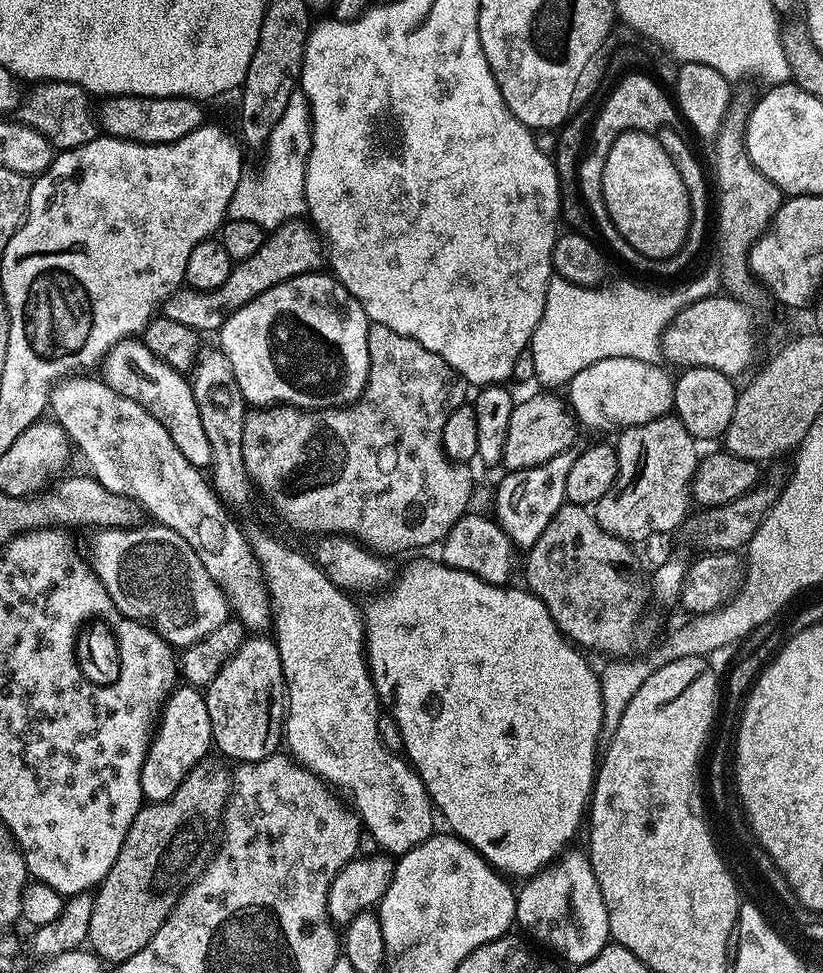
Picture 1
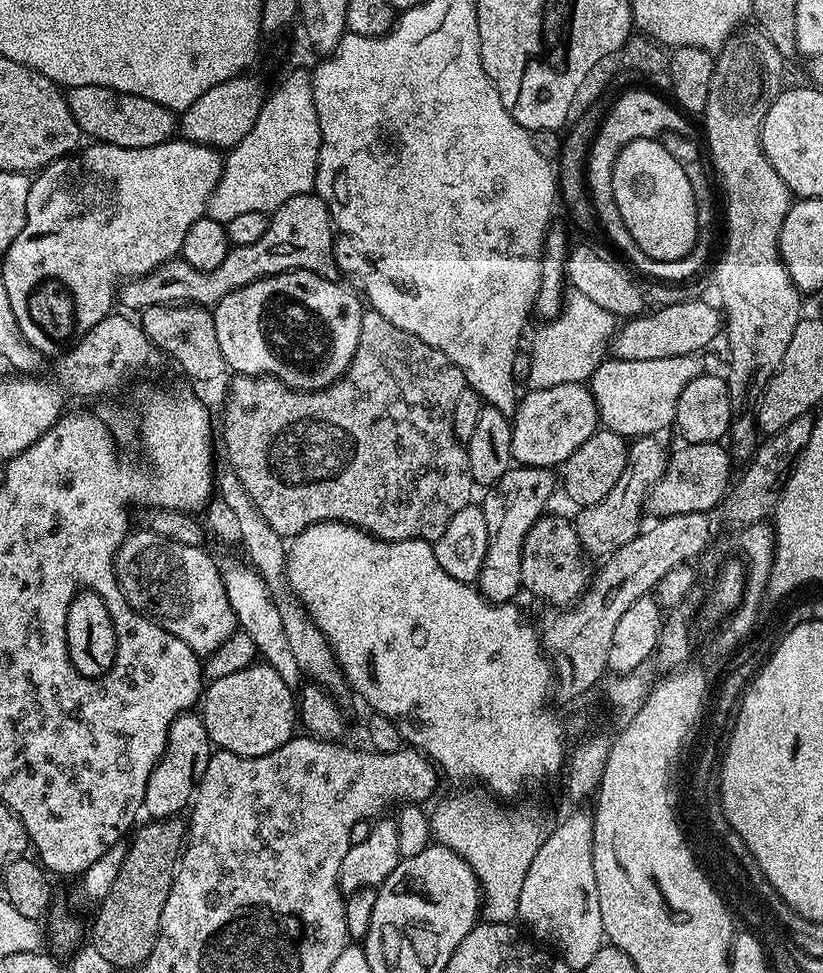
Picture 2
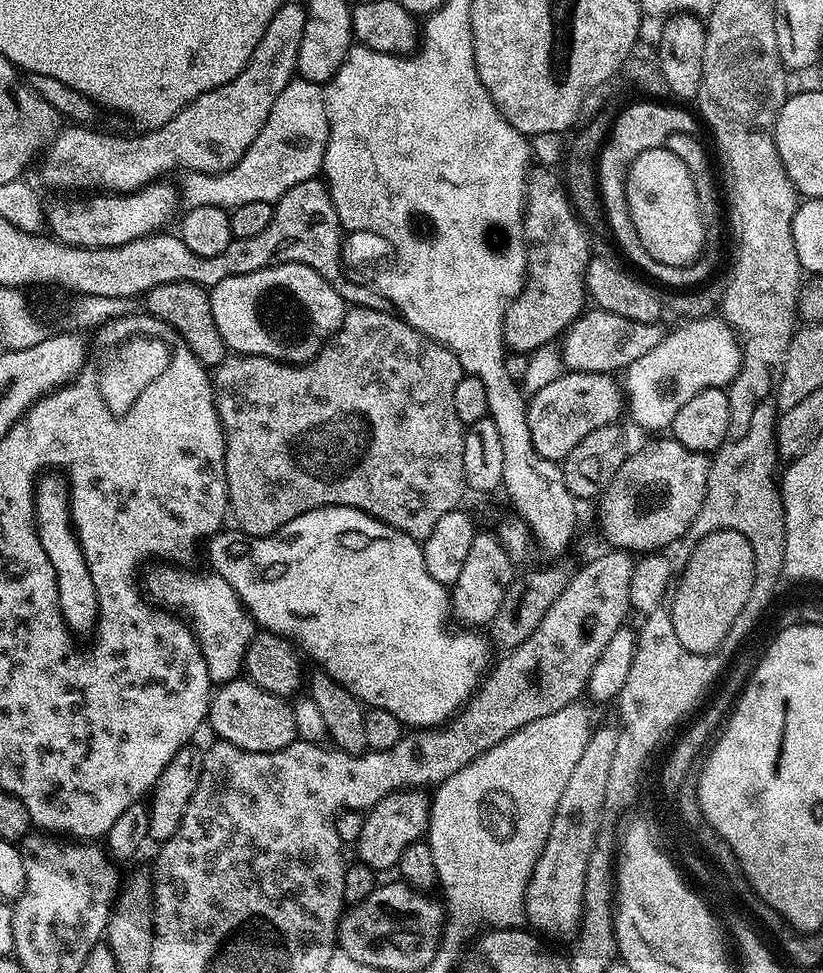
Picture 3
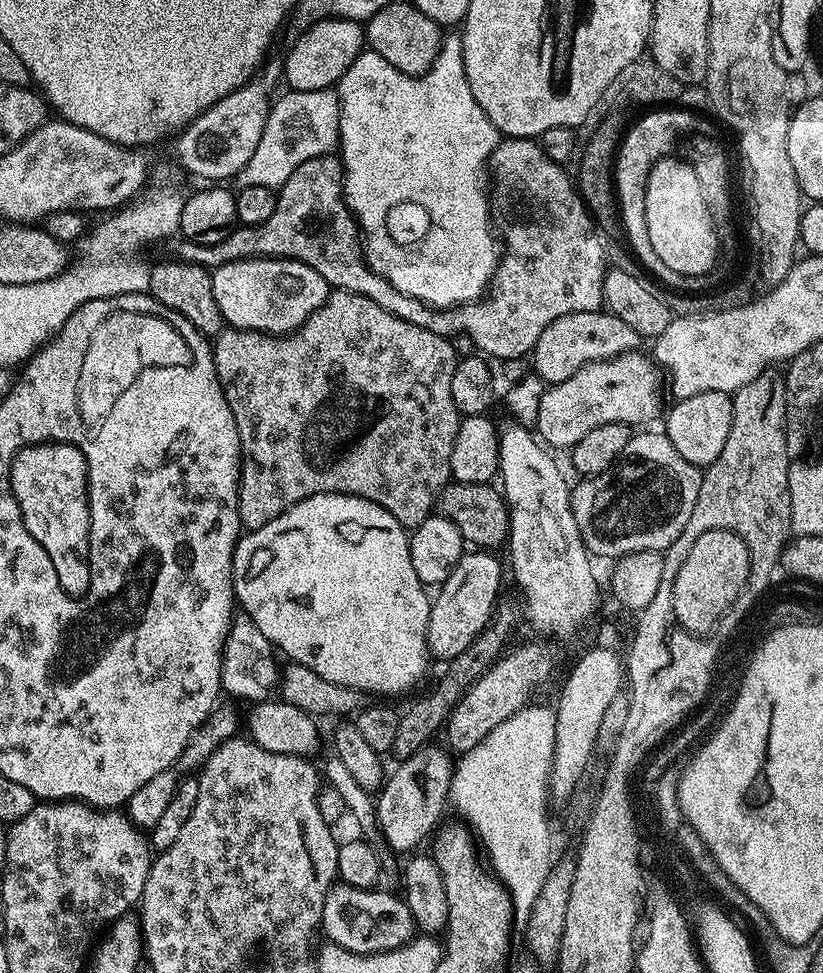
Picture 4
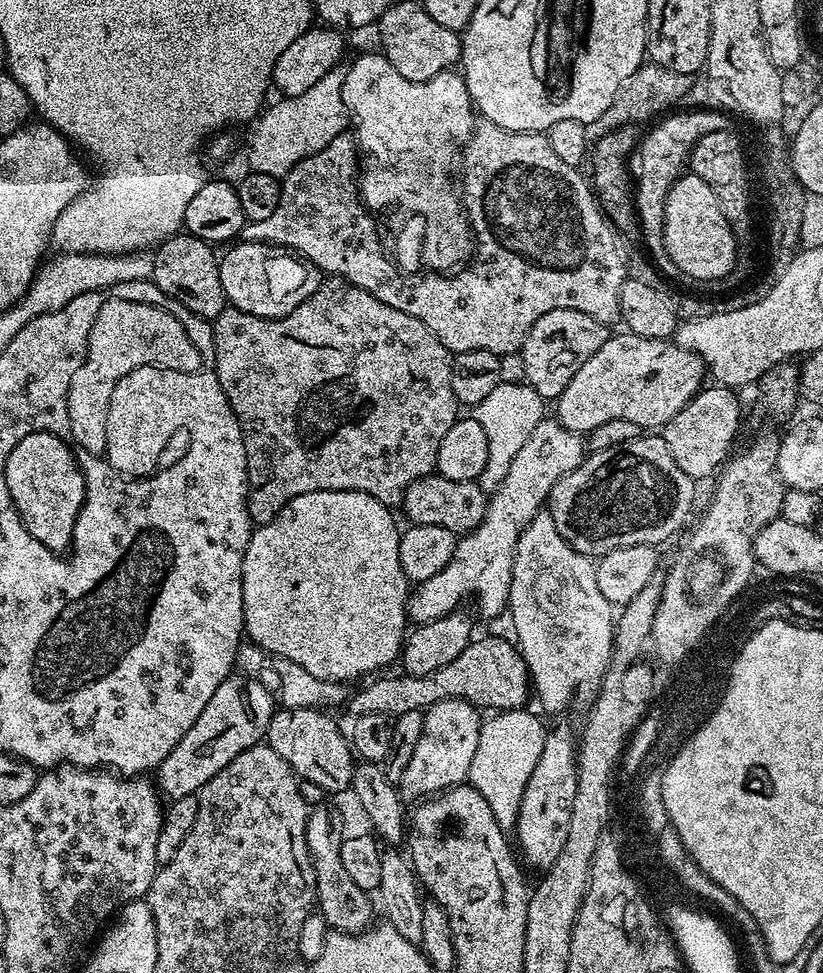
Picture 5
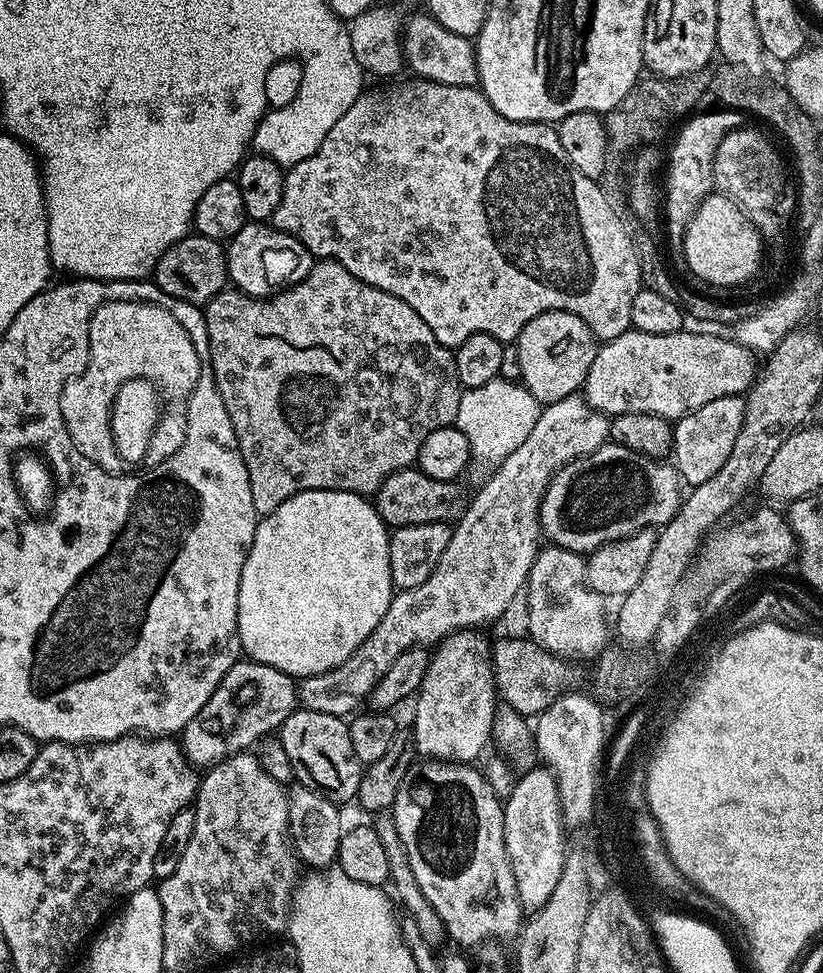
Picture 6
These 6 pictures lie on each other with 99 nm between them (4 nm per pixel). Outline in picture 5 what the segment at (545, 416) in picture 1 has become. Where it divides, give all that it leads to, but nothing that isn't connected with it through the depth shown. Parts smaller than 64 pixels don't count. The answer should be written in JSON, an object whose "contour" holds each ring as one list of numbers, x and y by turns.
{"contour":[[624,330,621,336,616,334,609,335,606,342,602,342,602,346,598,350,598,354,593,354,587,362,582,362,578,374,574,374,574,378,570,378,570,382,566,386,566,390,562,390,562,394,556,397,554,401,555,419,560,421,562,426,566,426,572,432,587,434,592,432,598,426,602,426,602,422,614,422,615,420,625,420,626,422,634,422,641,430,660,430,663,429,666,422,670,422,670,418,674,418,674,414,678,414,678,410,682,410,682,406,686,406,686,402,690,402,696,397,696,393,700,391,706,380,706,369,704,359,698,354,694,354,690,350,686,350,683,346,672,340,659,340,658,338,642,338,638,334]]}

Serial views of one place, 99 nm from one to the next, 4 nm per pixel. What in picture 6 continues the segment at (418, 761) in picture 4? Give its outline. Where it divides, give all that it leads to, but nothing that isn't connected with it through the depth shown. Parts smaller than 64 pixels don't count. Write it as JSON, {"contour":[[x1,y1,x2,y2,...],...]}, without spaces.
{"contour":[[475,627,449,632,431,653,426,678,422,678,422,686,414,697,416,713,412,716,412,732,410,731,411,743,419,755,421,752,421,757,471,765,483,754,484,747,490,744,498,695,493,682,490,640,482,633,484,632]]}

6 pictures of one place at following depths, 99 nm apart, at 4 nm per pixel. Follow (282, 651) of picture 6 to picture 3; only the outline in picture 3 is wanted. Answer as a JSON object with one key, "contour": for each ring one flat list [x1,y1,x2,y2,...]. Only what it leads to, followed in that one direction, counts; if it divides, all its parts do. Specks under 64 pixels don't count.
{"contour":[[326,506,318,510,310,510,306,514,298,514,294,522,286,522,274,534,269,536,248,536,239,530,221,530,209,536,206,541,208,560,211,571,217,572,240,596,244,607,252,615,253,620,263,631,273,632,274,635,285,636,292,644,303,647,314,659,319,667,335,680,340,681,346,690,350,690,361,704,368,708,390,710,394,718,412,730,443,726,472,699,477,688,480,687,482,677,489,667,489,641,479,636,476,630,460,630,464,632,452,633,448,629,450,620,450,592,443,584,439,584,430,576,430,570,424,565,424,550,421,541,410,538,410,534,402,534,402,530,394,530,386,522,366,514,360,508,350,506]]}

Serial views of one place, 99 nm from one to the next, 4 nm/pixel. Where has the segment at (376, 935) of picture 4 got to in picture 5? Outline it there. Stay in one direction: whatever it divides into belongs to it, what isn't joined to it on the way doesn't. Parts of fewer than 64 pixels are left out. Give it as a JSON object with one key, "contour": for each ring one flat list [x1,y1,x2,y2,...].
{"contour":[[313,807,306,822,306,846,312,855,312,865,316,875,316,904,318,912,324,915,329,929,338,932,359,934,373,923,372,904,369,893,363,892,350,878,350,873,342,867,340,847,344,836,336,825,336,820,327,812,327,807]]}

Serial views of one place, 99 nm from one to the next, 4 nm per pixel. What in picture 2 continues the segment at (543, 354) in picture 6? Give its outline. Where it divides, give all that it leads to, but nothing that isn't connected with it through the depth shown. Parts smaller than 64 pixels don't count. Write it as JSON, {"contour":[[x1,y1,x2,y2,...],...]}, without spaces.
{"contour":[[680,300,677,304,668,304,657,312,651,310,623,321,622,327,610,341,610,352,618,360,637,360,650,362,654,358,674,358,675,356,695,356,703,353,703,348,722,332,722,312,715,303,707,304,704,300]]}

